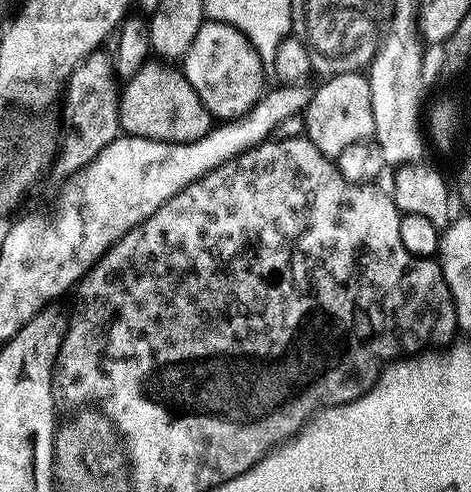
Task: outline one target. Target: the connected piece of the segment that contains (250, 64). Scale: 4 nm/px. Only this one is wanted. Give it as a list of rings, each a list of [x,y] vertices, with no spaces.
[[[206,21],[200,26],[198,37],[194,37],[194,41],[190,41],[190,49],[184,54],[182,70],[190,81],[190,85],[194,85],[202,105],[206,105],[208,112],[220,121],[237,119],[238,116],[246,114],[260,100],[266,90],[266,84],[264,84],[265,63],[258,57],[255,47],[250,45],[248,38],[238,29],[225,23]]]

